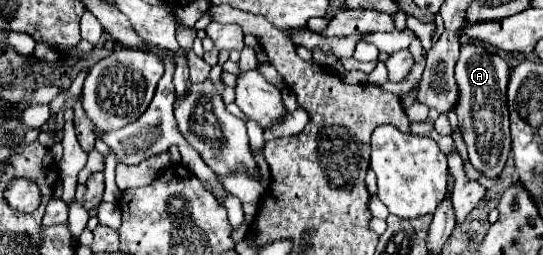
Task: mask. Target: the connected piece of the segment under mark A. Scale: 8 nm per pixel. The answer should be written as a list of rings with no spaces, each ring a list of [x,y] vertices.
[[[469,42],[461,46],[461,56],[455,66],[455,80],[459,86],[455,114],[459,116],[459,128],[467,142],[469,160],[487,178],[495,178],[501,174],[511,148],[509,112],[507,112],[507,98],[505,98],[509,66],[499,54],[485,50],[483,44]]]

